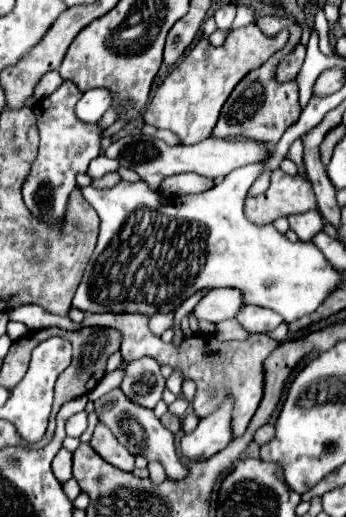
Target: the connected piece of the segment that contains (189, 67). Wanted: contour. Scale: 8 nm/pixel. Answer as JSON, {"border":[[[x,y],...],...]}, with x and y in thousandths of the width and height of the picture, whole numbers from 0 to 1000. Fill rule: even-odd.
{"border":[[[708,50],[662,62],[650,85],[616,89],[598,70],[569,81],[569,89],[500,132],[500,139],[454,170],[442,193],[431,197],[413,232],[448,248],[483,248],[523,267],[523,279],[564,279],[610,263],[633,217],[685,166],[685,159],[731,132],[754,128],[789,101],[812,97],[829,81],[829,62],[806,62],[795,74],[754,66],[743,50]]]}

